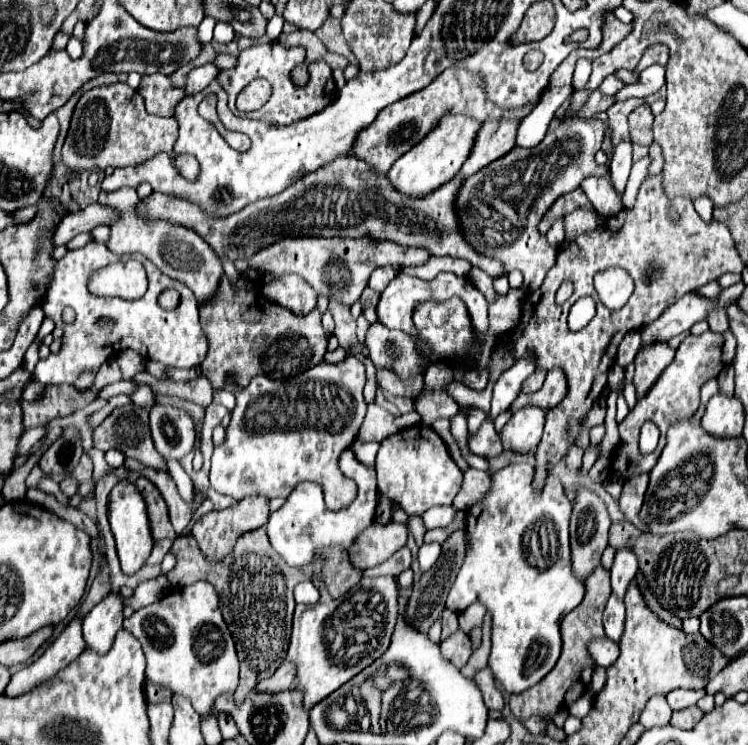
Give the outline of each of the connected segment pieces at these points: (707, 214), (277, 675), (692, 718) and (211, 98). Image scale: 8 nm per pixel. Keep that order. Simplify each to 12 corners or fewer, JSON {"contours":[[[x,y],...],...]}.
{"contours":[[[707,197],[694,201],[699,216],[710,222],[713,218],[713,202]],[[291,661],[257,683],[257,691],[279,693],[295,683]],[[699,707],[675,711],[671,725],[693,729],[703,711]],[[207,95],[199,105],[199,115],[211,123],[217,117],[217,95]]]}

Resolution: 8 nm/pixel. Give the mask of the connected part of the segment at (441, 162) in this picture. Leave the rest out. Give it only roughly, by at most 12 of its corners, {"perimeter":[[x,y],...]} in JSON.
{"perimeter":[[445,115],[389,169],[395,189],[423,197],[451,181],[481,125]]}

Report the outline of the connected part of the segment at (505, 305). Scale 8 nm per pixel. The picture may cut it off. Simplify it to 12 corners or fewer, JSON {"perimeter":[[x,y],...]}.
{"perimeter":[[511,289],[489,305],[489,335],[515,329],[525,293]]}

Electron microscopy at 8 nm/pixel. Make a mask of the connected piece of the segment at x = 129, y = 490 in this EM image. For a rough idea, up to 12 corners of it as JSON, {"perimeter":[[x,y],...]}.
{"perimeter":[[119,481],[109,523],[123,573],[137,573],[151,549],[143,495]]}

